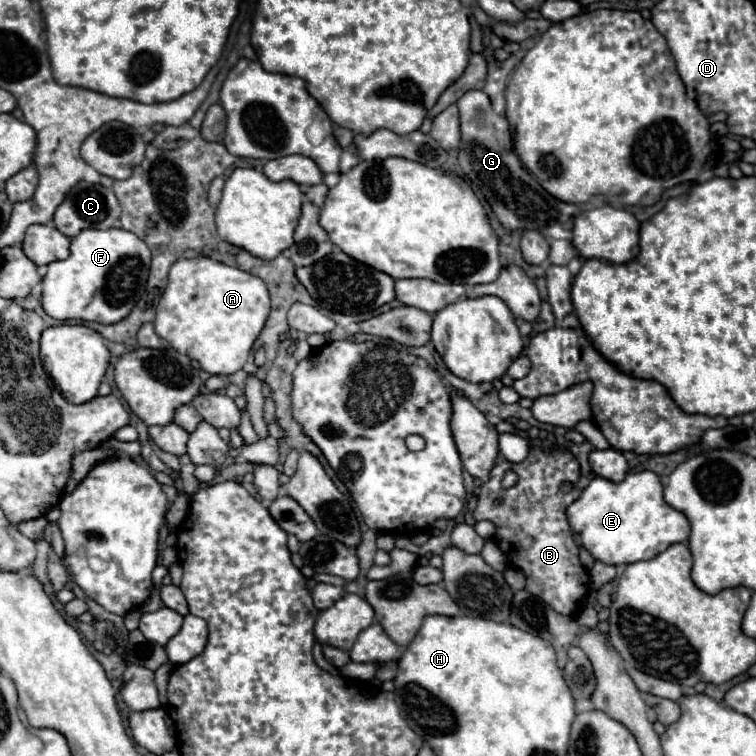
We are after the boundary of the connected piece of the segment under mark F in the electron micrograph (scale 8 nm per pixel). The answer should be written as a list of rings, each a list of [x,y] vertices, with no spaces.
[[[83,229],[71,239],[71,255],[63,261],[53,261],[47,275],[43,277],[43,309],[53,319],[83,319],[97,323],[117,323],[131,313],[141,293],[145,291],[145,281],[149,275],[151,253],[149,247],[127,229]]]

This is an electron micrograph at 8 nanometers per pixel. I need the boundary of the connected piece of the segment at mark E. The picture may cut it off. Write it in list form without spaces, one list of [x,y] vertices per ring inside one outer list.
[[[653,471],[629,473],[621,483],[595,477],[581,497],[567,507],[567,519],[593,559],[605,565],[629,565],[649,561],[673,543],[689,537],[689,521],[683,513],[671,509],[663,499],[663,485]]]

